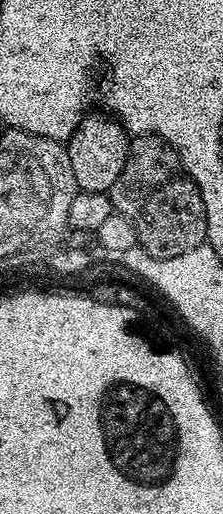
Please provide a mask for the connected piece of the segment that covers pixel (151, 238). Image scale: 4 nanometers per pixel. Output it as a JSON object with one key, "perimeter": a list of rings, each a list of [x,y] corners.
{"perimeter":[[[154,134],[130,139],[127,159],[109,191],[114,213],[125,216],[135,229],[135,241],[154,258],[172,258],[207,241],[205,204],[197,184],[186,170],[178,152]]]}

